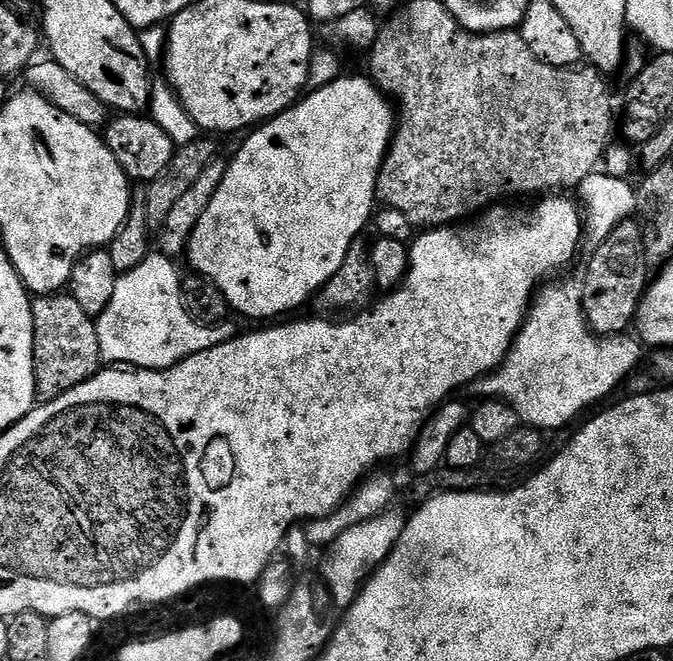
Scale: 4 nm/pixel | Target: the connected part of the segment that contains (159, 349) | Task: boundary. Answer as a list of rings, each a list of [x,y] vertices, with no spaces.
[[[153,251],[142,263],[134,266],[134,270],[125,272],[118,278],[118,286],[114,286],[114,298],[110,298],[110,306],[96,320],[98,342],[100,343],[101,361],[112,366],[131,366],[136,370],[163,370],[173,368],[186,358],[198,354],[202,350],[210,350],[214,346],[224,344],[238,335],[238,328],[232,322],[222,324],[199,324],[186,310],[182,295],[182,272],[176,269],[177,261],[171,256],[163,256],[160,251]]]

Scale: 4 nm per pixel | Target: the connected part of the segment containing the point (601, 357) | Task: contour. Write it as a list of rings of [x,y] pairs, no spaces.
[[[568,280],[565,284],[552,284],[539,289],[533,299],[524,324],[508,352],[508,358],[487,377],[488,388],[493,397],[510,405],[527,427],[549,430],[564,428],[587,404],[596,404],[627,381],[644,358],[643,345],[639,339],[628,334],[599,337],[588,326],[584,316],[584,294],[579,283]]]

